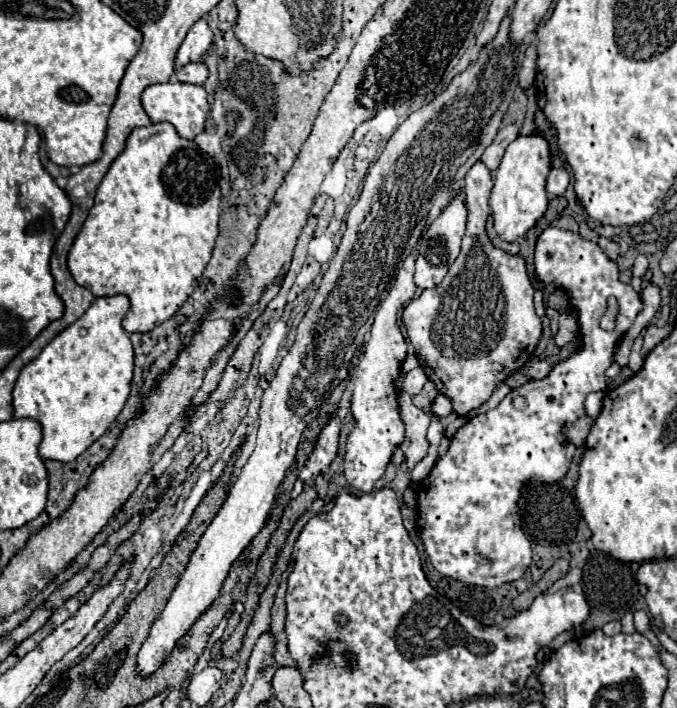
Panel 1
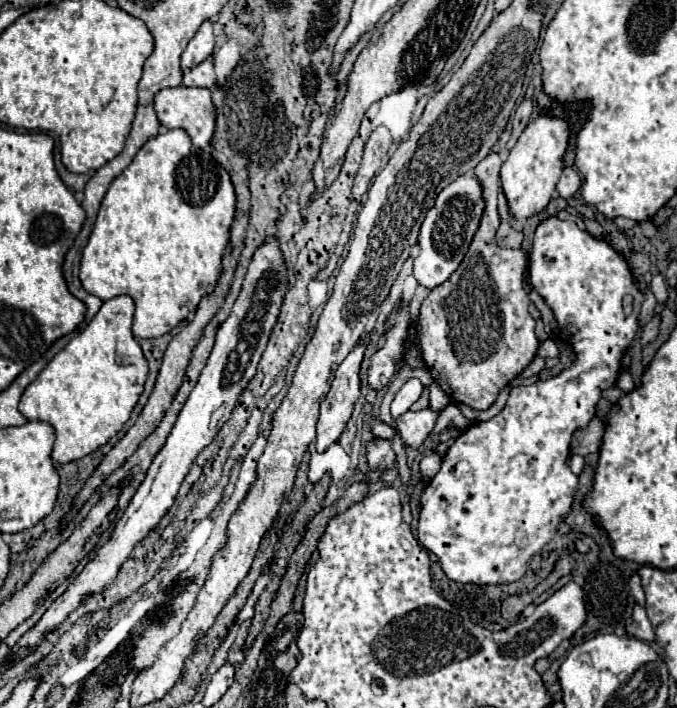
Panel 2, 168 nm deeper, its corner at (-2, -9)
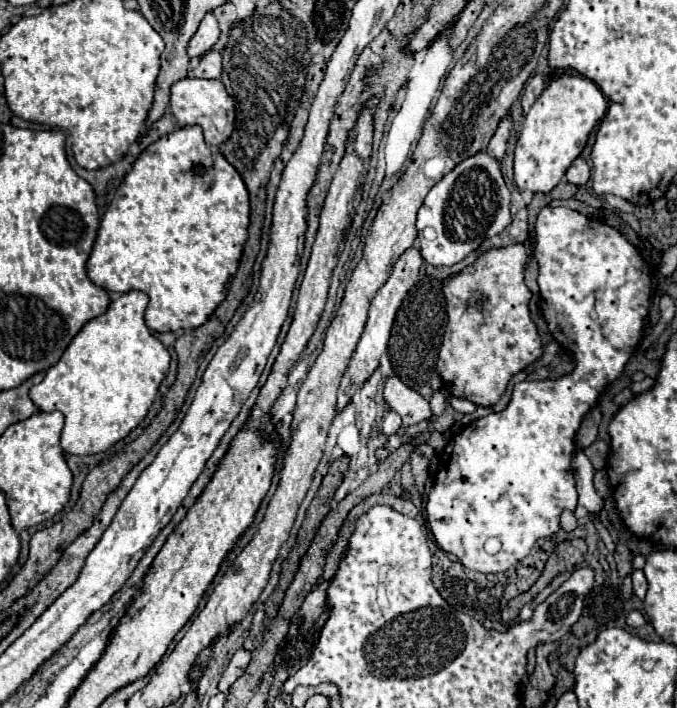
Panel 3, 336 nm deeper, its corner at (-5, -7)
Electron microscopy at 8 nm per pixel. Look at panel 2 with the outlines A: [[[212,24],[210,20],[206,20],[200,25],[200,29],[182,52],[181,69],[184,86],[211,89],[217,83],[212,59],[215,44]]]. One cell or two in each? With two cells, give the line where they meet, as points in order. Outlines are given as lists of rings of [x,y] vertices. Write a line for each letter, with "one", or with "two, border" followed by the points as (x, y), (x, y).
A: two, border (211, 58), (203, 59), (193, 67), (183, 71)

